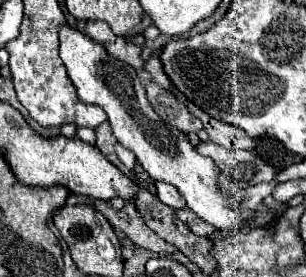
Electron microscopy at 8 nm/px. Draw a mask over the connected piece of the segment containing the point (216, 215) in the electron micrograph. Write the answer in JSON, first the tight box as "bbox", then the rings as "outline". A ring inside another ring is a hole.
{"bbox":[60,24,256,230],"outline":[[[68,24],[60,28],[60,58],[68,68],[68,76],[76,86],[80,100],[100,106],[108,116],[116,140],[136,154],[136,160],[154,180],[176,186],[186,198],[188,208],[194,210],[202,220],[210,222],[218,230],[230,230],[240,220],[252,220],[256,216],[254,210],[248,210],[244,216],[236,214],[228,202],[228,194],[216,186],[218,168],[214,162],[206,156],[200,156],[182,132],[170,128],[170,124],[166,124],[152,110],[140,76],[132,66],[122,64],[118,58],[110,56],[102,44]]]}

